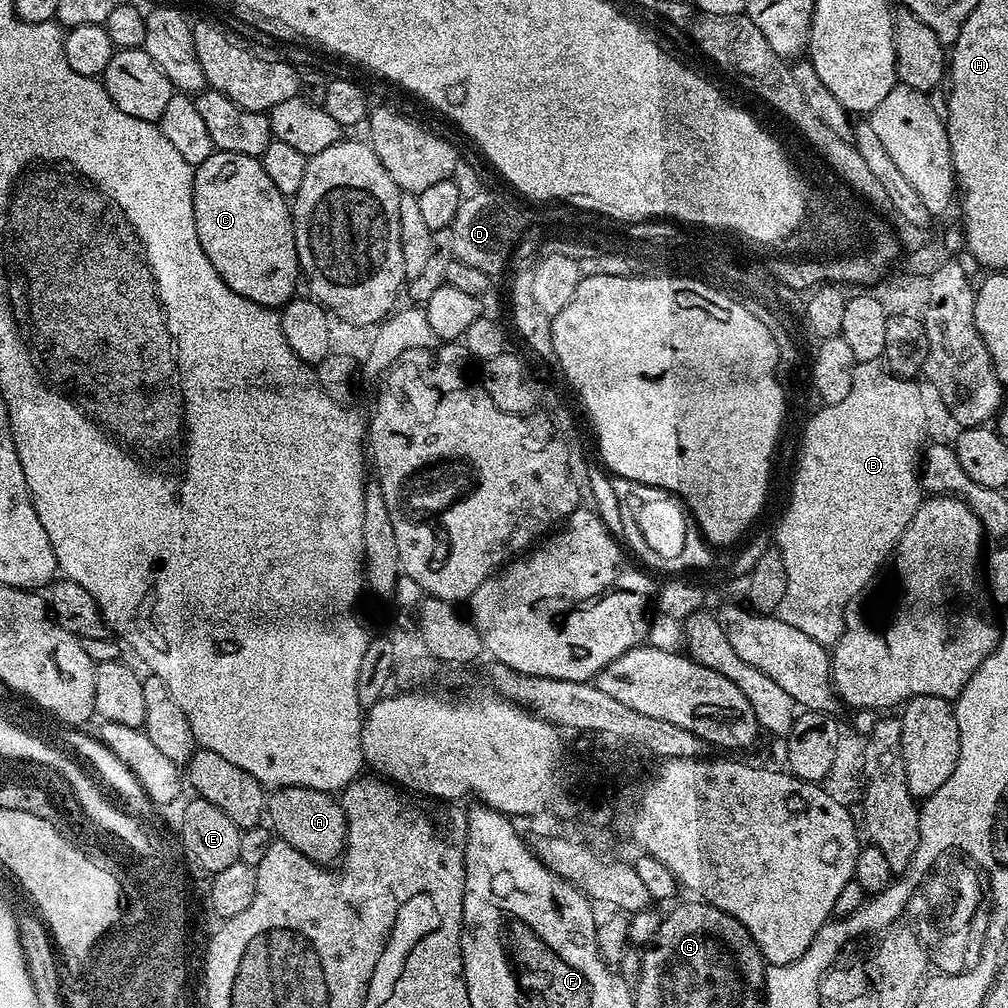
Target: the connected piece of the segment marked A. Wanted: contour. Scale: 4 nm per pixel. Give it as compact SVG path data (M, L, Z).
M295 784L289 788L278 788L271 793L266 804L266 816L270 823L270 828L279 839L285 840L294 850L298 850L306 858L310 858L321 866L331 865L331 860L339 861L348 843L348 820L344 816L344 805L333 793L314 790L313 788L303 788Z

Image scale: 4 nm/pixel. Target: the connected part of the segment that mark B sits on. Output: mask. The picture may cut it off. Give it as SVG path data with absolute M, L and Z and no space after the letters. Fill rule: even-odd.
M880 362L857 364L854 370L854 382L850 382L850 394L846 394L846 398L842 398L842 402L834 402L833 405L815 409L811 413L813 416L809 418L808 425L804 428L804 440L799 441L800 453L799 459L794 464L796 477L792 480L792 493L788 496L788 509L785 510L784 517L781 518L780 525L776 528L777 545L775 544L775 547L782 550L786 574L788 575L786 578L786 594L780 603L778 616L822 645L835 645L844 633L844 617L853 607L854 601L852 599L872 579L874 579L873 581L877 579L878 573L885 567L886 561L892 553L895 552L896 544L902 538L906 526L910 526L910 518L914 518L914 514L922 502L918 469L922 459L922 449L926 444L924 435L928 432L928 408L924 405L924 396L920 393L920 388L916 383L915 379L894 375Z

